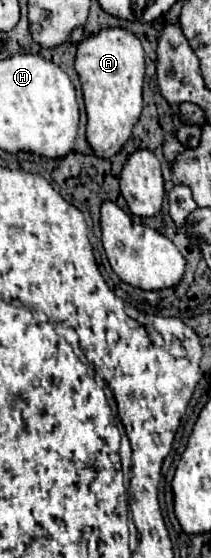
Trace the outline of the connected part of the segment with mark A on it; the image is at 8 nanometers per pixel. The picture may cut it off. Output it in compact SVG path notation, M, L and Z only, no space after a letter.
M103 28L97 34L83 38L77 44L75 70L81 78L83 98L87 108L87 142L95 150L97 156L109 158L123 148L123 144L131 136L131 128L135 126L143 100L143 76L145 76L145 60L143 46L139 38L125 28Z

